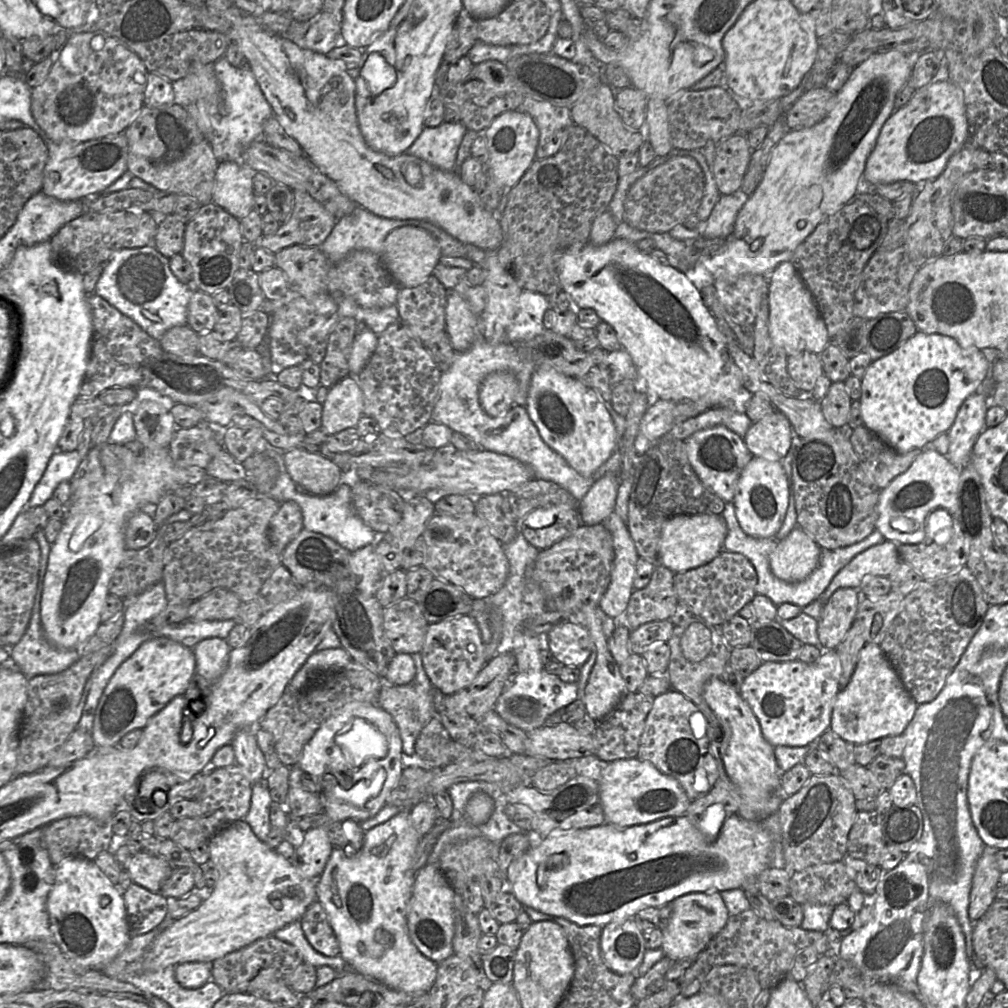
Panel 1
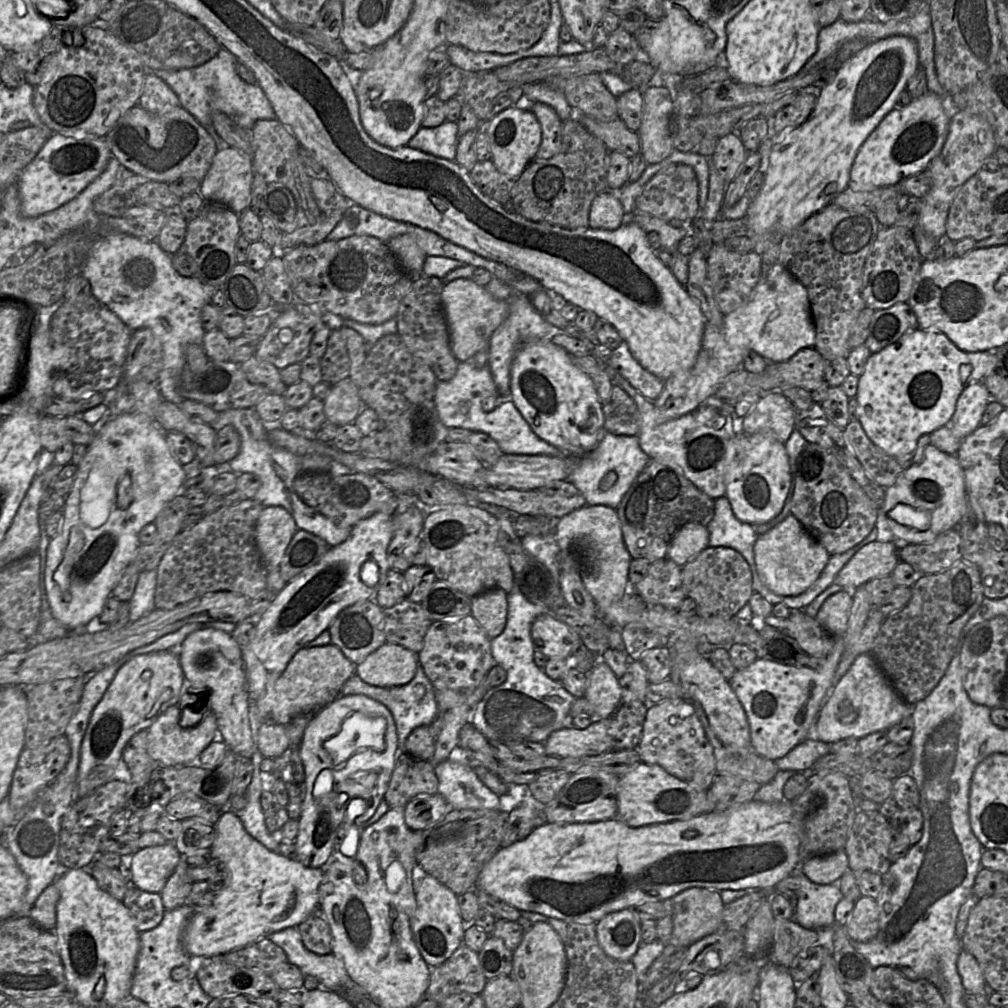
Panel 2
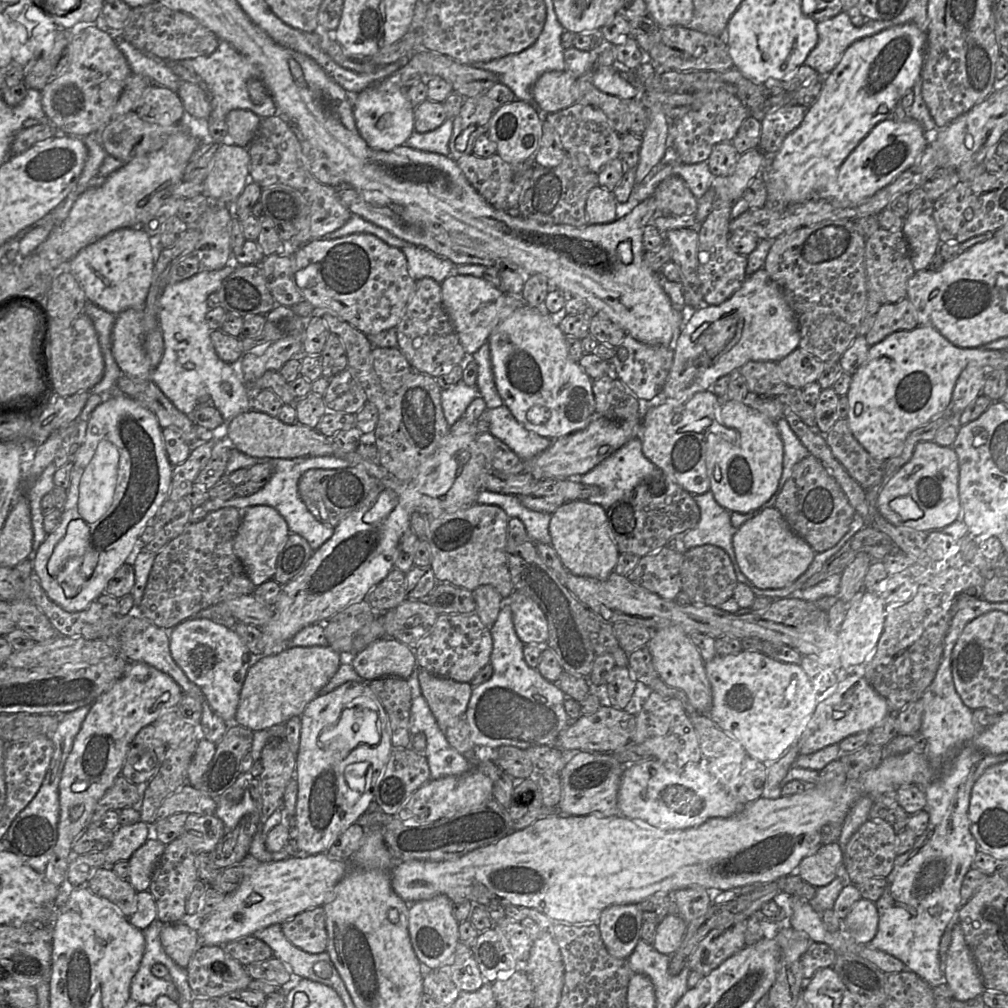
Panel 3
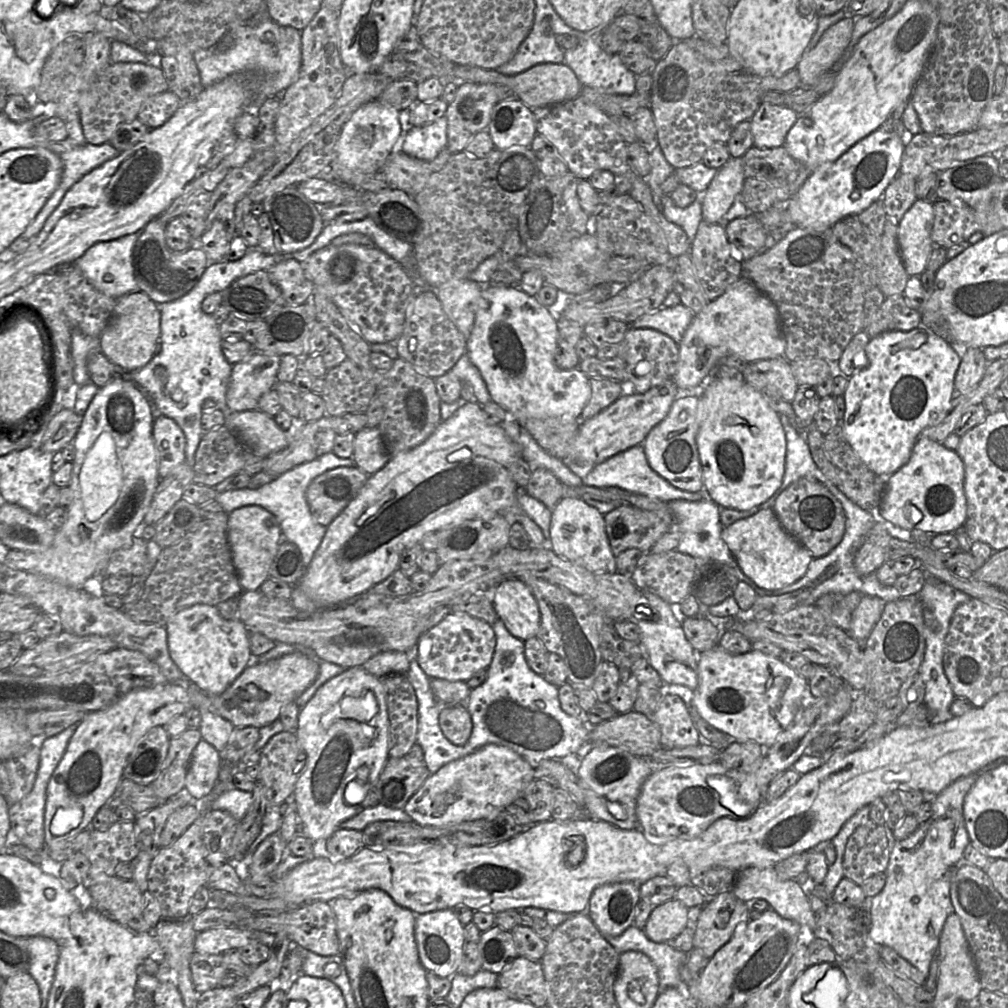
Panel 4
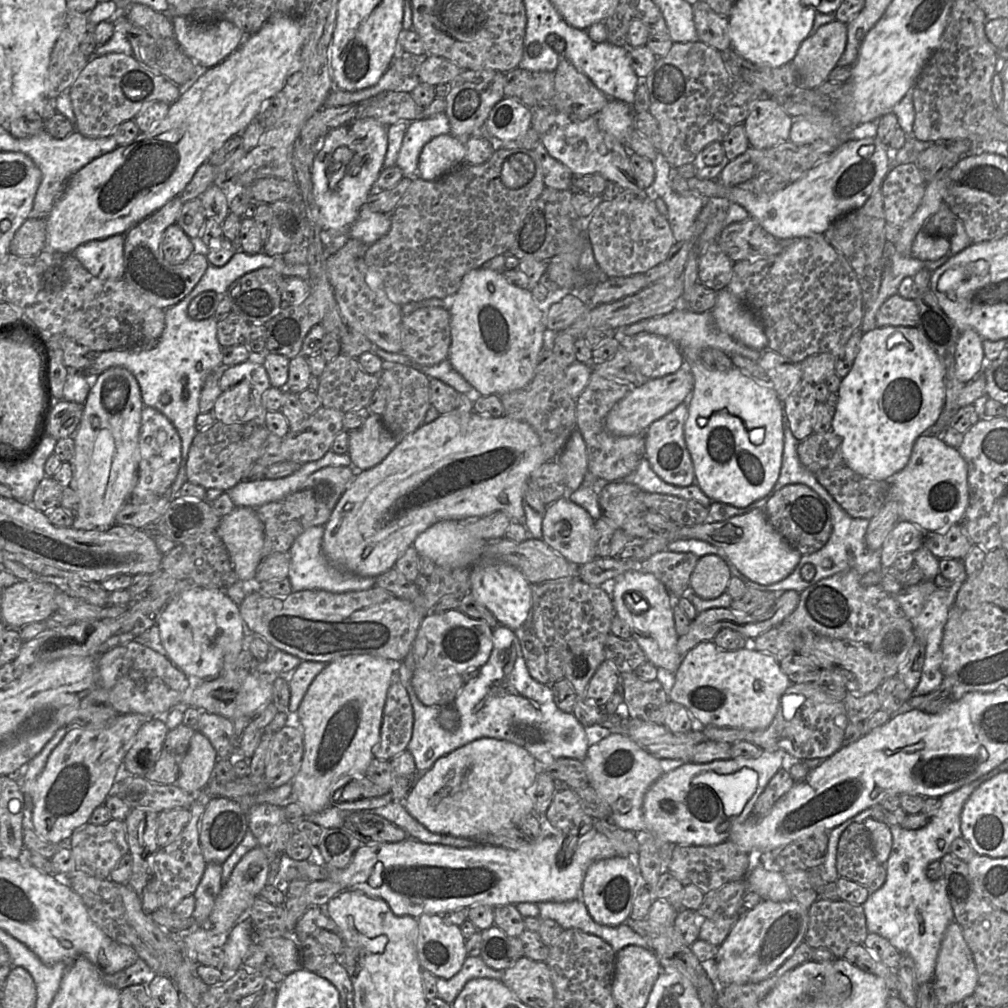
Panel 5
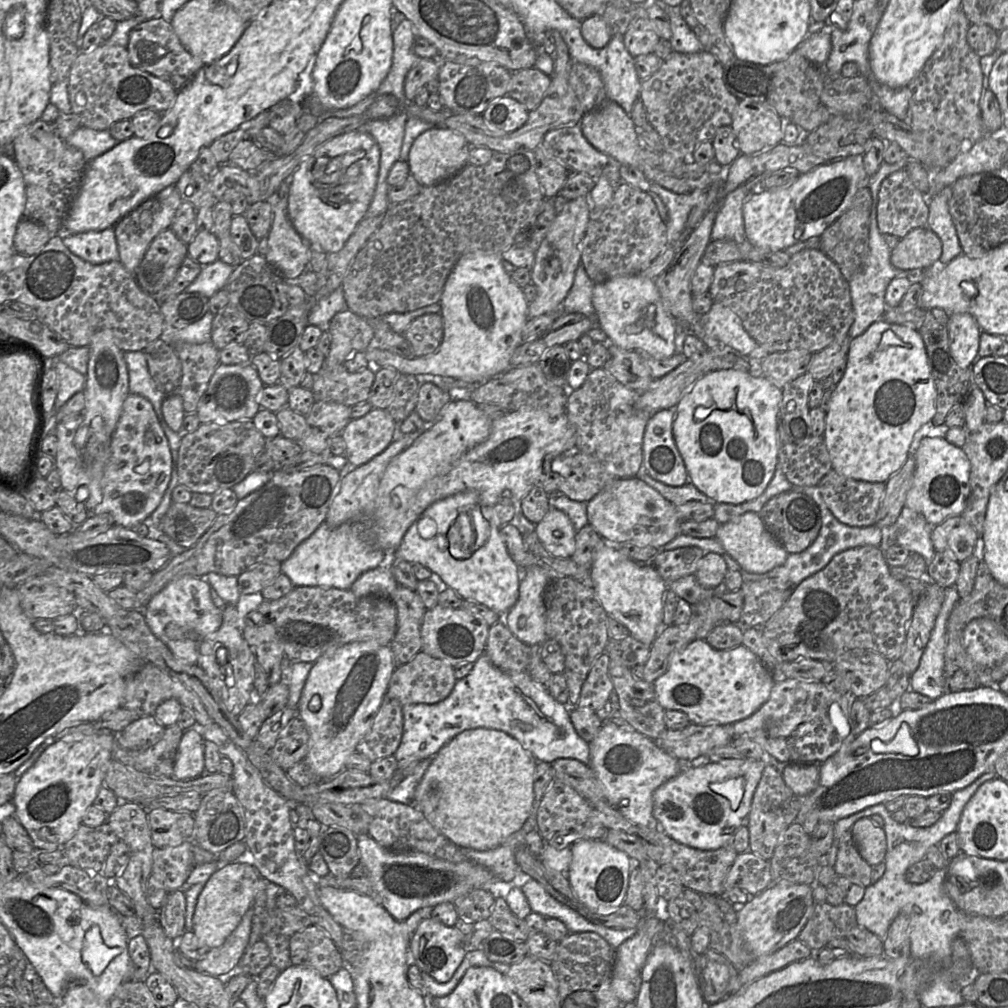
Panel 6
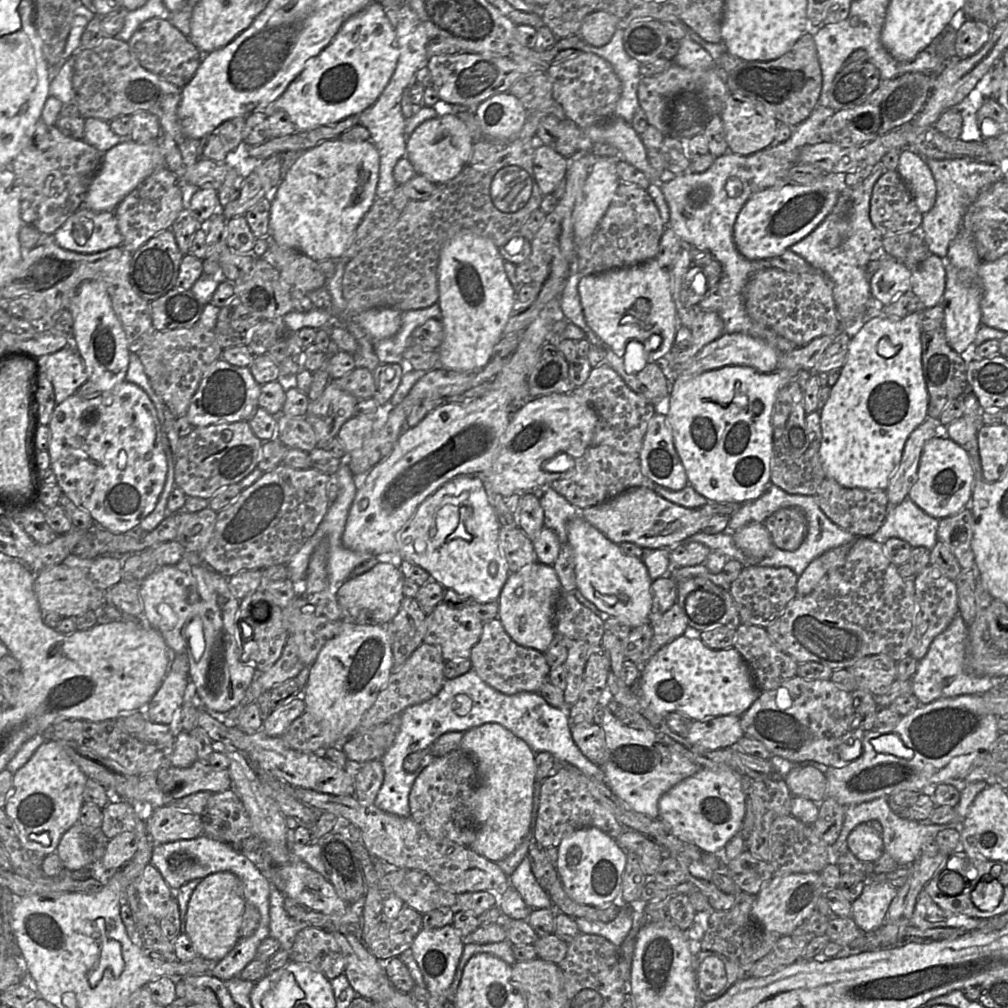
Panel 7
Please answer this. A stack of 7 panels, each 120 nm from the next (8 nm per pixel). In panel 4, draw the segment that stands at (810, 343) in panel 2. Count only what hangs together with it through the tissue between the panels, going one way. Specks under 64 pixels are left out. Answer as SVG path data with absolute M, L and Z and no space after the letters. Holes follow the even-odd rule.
M742 276L695 315L678 348L679 359L672 380L678 390L684 390L700 385L723 357L738 356L749 363L785 357L786 342L776 305Z

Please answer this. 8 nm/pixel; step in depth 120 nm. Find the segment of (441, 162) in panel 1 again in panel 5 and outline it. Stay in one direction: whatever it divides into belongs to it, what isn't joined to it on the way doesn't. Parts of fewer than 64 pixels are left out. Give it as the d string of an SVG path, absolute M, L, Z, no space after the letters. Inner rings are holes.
M445 112L414 120L409 124L396 162L404 177L417 176L423 147L431 139L443 134L450 134L450 124Z

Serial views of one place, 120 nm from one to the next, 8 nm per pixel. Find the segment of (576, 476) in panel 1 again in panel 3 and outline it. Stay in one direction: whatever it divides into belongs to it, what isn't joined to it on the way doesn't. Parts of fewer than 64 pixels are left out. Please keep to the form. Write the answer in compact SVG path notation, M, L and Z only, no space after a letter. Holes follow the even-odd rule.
M463 381L441 391L441 405L449 426L454 425L464 414L471 402L479 397L476 386L468 386ZM506 405L487 409L481 419L490 424L490 433L505 443L524 462L548 449L553 440L527 430ZM639 437L632 438L624 446L602 461L590 472L584 474L579 481L588 486L598 486L599 491L593 491L593 495L586 501L602 506L605 510L611 508L627 493L632 491L646 477L655 472L656 466L644 456L642 442Z

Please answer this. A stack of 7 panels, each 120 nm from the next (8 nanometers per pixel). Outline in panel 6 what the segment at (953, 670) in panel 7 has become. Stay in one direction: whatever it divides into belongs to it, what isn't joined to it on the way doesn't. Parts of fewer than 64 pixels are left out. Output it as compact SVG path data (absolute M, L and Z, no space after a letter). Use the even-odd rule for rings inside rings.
M951 586L945 588L945 598L939 614L936 618L930 639L921 657L920 664L910 677L910 690L919 691L920 694L929 697L932 701L948 693L945 676L945 650L947 645L947 623L952 610L959 601L960 596L957 588ZM934 678L935 686L930 686L929 690L922 691L915 688L915 684L920 679L920 688L923 683Z

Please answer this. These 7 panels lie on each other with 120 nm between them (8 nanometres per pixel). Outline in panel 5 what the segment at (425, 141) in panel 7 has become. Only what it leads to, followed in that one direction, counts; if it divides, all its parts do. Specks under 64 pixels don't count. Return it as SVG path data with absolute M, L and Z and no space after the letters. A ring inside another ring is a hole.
M451 134L439 135L423 147L418 162L417 176L434 181L465 161L465 141Z

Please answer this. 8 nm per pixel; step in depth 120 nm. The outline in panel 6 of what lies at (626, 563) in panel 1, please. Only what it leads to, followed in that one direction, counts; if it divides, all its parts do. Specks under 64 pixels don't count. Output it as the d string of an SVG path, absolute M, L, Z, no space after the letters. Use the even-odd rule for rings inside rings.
M554 507L536 525L535 529L545 549L556 557L571 558L575 552L575 530L568 515Z

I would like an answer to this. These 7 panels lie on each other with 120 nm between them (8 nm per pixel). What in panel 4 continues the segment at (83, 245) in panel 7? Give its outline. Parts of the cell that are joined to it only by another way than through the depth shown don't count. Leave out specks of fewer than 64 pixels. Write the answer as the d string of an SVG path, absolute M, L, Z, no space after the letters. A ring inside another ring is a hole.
M133 233L115 240L98 242L77 259L75 266L95 289L109 297L118 299L137 292L139 288L134 277L133 249L138 236L139 233Z

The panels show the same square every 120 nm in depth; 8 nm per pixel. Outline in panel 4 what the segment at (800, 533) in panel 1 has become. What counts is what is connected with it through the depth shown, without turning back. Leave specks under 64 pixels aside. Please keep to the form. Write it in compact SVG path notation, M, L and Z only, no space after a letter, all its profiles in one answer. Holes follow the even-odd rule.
M762 509L748 518L723 527L721 536L742 572L763 589L781 589L796 582L805 575L814 558L807 548L782 527L772 509Z

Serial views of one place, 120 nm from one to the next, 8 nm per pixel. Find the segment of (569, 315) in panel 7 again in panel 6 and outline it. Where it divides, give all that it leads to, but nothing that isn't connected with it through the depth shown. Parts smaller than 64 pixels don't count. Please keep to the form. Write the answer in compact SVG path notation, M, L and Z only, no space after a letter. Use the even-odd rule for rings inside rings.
M580 263L575 272L572 287L562 302L561 309L563 312L581 313L596 320L592 303L594 285L595 283L589 278L584 266Z

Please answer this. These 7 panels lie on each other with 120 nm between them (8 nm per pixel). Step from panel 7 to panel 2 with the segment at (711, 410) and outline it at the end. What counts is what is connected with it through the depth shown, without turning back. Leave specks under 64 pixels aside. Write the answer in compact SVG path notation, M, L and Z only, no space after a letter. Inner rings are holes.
M736 433L726 450L725 497L733 513L743 523L763 524L783 509L790 488L790 470L784 444L761 433Z

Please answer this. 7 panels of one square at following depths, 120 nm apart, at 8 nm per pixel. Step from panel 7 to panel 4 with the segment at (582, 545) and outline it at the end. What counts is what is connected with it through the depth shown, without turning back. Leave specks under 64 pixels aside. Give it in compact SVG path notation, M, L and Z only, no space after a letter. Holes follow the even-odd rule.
M642 591L644 597L648 601L651 611L651 619L644 620L638 618L638 613L636 611L636 618L634 622L637 624L640 630L640 645L645 651L645 656L648 658L650 664L659 673L662 681L669 684L679 684L684 685L691 690L696 689L698 685L698 661L699 654L697 650L693 648L690 642L687 640L685 633L682 628L682 621L685 618L680 612L679 604L669 604L662 598L648 591Z

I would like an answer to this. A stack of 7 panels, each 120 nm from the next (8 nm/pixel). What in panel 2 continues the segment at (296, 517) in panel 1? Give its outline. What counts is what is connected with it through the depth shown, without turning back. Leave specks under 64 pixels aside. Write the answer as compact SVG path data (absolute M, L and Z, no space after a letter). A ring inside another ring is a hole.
M279 506L262 509L255 527L255 542L267 571L279 569L297 530L293 516L286 509Z

